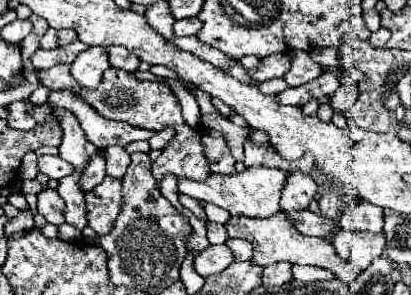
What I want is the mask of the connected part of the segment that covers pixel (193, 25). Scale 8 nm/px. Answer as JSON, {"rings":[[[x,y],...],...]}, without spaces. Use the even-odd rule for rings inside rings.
{"rings":[[[197,17],[181,19],[181,21],[175,21],[175,25],[173,25],[173,33],[175,33],[175,37],[189,37],[189,35],[197,35],[199,29],[201,29],[201,21],[199,21]]]}

